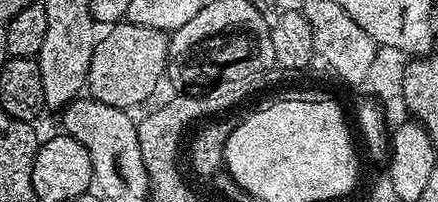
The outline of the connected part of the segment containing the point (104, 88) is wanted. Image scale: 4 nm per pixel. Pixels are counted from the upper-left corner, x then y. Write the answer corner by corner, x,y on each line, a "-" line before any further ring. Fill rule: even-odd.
122,20
110,25
105,35
93,43
89,65
88,97
120,110
129,110
145,102
157,90
169,61
169,39
166,31
143,28
139,24

